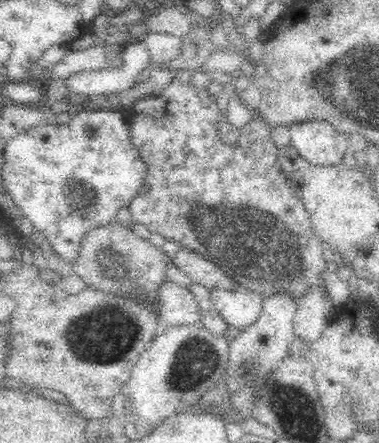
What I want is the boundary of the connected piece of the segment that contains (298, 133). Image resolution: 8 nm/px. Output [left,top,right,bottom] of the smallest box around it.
[291,120,347,166]

